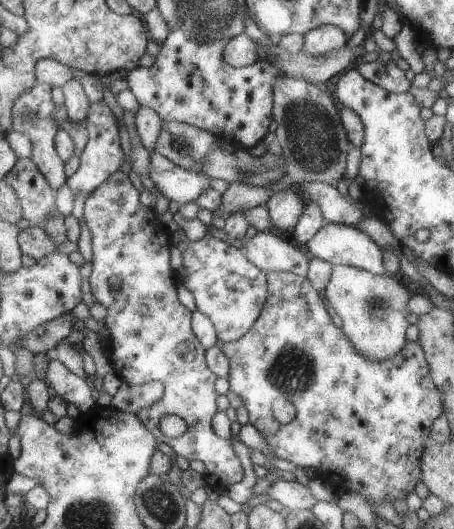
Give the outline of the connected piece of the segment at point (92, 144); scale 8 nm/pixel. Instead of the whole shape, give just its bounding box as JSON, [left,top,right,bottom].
[67,100,130,195]

